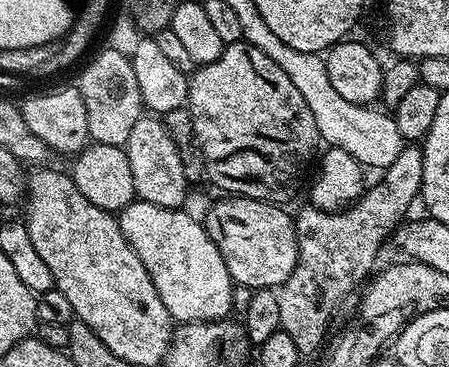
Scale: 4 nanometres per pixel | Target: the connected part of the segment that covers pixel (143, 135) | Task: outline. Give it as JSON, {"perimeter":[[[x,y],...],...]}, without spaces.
{"perimeter":[[[142,114],[134,127],[130,129],[130,138],[122,146],[126,158],[130,158],[130,171],[134,174],[134,190],[137,197],[146,202],[154,202],[154,206],[163,208],[180,208],[183,205],[184,195],[190,191],[186,174],[182,170],[182,158],[174,138],[170,138],[170,130],[166,130],[163,119],[152,114]]]}

